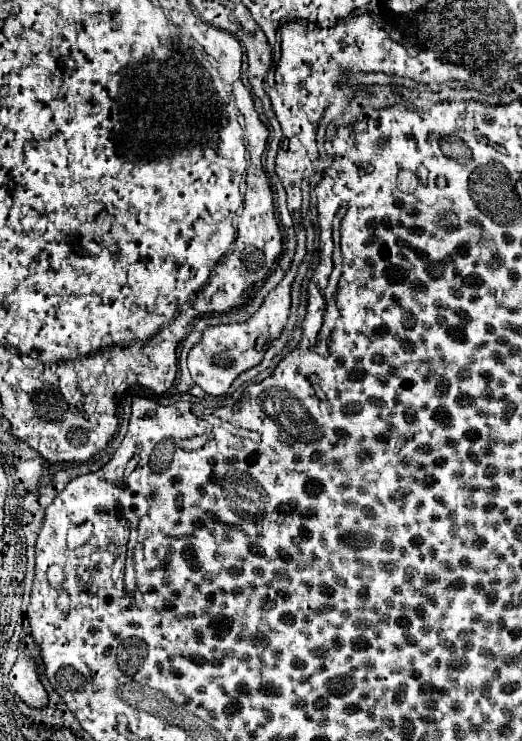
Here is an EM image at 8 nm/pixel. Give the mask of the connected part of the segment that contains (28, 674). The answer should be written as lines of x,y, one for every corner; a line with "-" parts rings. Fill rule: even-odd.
18,657
18,661
14,663
10,675
10,685
14,689
14,693
28,705
28,707
34,707
34,709
40,709
40,707
46,707
48,703
48,695
38,679
38,673
36,673
36,665
32,663
32,659
28,657

